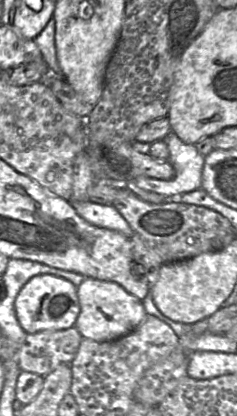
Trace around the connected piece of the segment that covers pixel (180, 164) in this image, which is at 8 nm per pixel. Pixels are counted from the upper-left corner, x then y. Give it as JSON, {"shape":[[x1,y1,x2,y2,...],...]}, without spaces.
{"shape":[[172,130,163,140,168,146,168,161,175,170,175,176,170,180,139,176,133,180,134,184,166,197,180,197,201,188,205,156,197,150,195,144,184,143]]}

